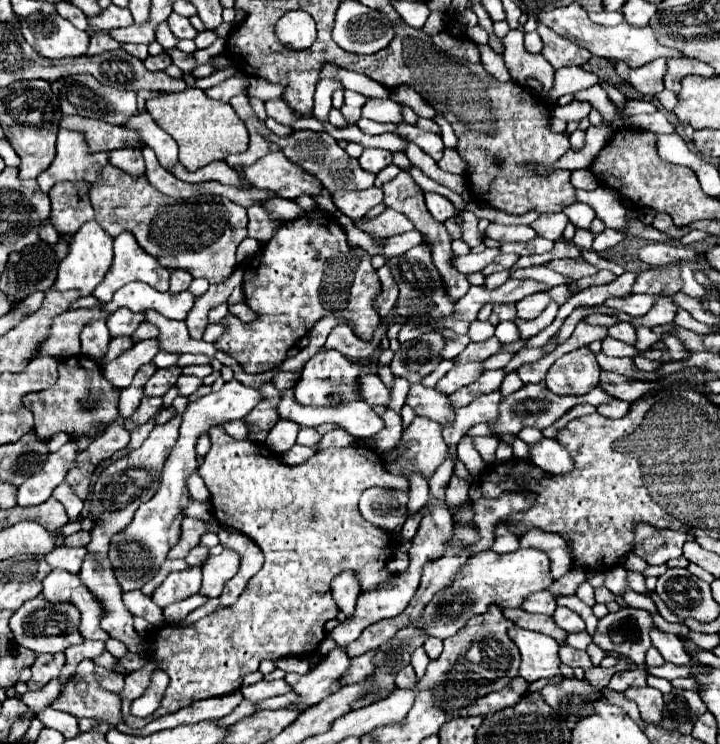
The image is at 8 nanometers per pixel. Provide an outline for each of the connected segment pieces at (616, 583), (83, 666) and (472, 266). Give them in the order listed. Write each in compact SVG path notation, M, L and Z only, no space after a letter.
M612 567L608 573L606 573L606 587L616 595L616 597L622 597L624 591L630 589L628 585L628 571L624 567Z
M84 659L78 665L76 675L50 703L50 707L76 715L78 719L106 719L110 727L116 727L116 723L122 721L118 693L100 687L100 683L96 681L96 665L92 659Z
M486 249L478 255L468 253L466 257L454 257L454 267L462 273L476 273L476 271L482 271L488 263L492 263L498 253L500 249Z

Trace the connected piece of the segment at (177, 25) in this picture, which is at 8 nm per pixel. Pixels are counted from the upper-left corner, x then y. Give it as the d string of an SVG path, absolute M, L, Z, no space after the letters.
M172 13L168 17L168 25L172 29L172 33L178 37L178 39L194 39L198 35L198 31L190 25L190 21L178 13Z

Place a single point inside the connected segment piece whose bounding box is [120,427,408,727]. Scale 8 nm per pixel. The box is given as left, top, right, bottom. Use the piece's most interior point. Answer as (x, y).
(305, 519)

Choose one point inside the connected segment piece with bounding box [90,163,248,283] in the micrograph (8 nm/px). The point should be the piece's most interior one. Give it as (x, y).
(201, 238)

